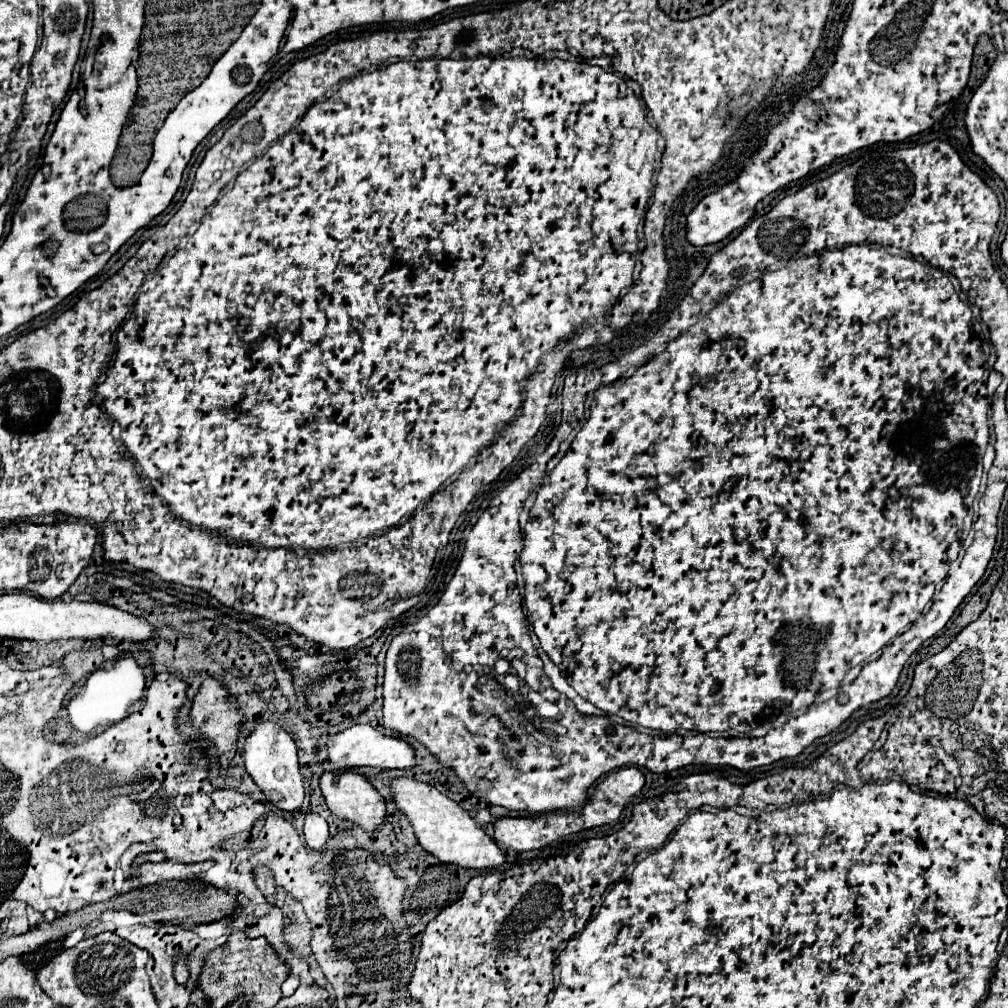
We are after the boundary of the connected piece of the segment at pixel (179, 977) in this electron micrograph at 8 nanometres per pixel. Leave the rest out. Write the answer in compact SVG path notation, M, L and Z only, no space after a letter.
M183 956L179 958L179 962L173 968L173 976L175 976L177 984L185 984L189 980L189 966L187 966L187 962L185 962Z

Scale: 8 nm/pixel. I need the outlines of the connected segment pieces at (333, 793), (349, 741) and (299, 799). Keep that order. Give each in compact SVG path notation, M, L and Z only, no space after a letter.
M325 772L321 776L319 786L321 786L321 792L323 792L325 800L327 800L329 810L333 814L337 814L339 818L351 820L353 824L363 826L367 832L375 832L383 824L383 818L385 818L385 798L377 792L377 788L369 782L367 776L357 774L357 772L341 772L341 774Z
M359 724L343 730L341 734L331 736L329 740L329 764L333 770L349 770L349 768L361 768L361 766L373 766L373 768L399 768L399 770L411 770L417 766L415 750L411 744L399 736L387 736L379 730L375 730L369 724Z
M259 722L253 734L245 742L243 758L247 772L261 786L269 804L275 804L285 812L295 812L301 808L305 798L305 788L303 788L303 776L299 772L297 748L293 738L281 726L277 726L275 722Z

